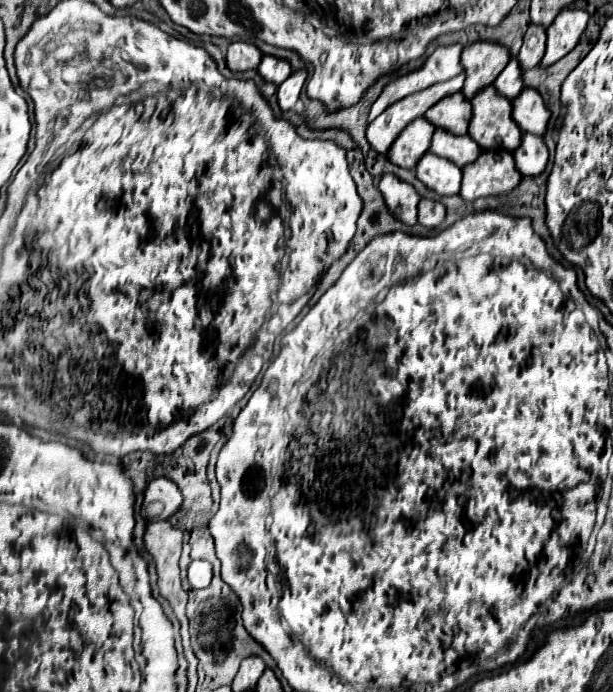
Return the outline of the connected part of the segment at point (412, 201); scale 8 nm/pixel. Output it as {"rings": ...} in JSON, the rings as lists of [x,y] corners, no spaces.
{"rings":[[[385,175],[379,183],[379,191],[385,197],[385,203],[395,219],[405,225],[417,223],[417,205],[421,201],[413,185],[399,181],[395,175]]]}

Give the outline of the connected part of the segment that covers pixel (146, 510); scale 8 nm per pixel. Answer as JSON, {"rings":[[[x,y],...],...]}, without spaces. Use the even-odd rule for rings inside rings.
{"rings":[[[167,477],[153,479],[143,497],[143,517],[147,521],[163,521],[179,513],[183,505],[181,489]]]}

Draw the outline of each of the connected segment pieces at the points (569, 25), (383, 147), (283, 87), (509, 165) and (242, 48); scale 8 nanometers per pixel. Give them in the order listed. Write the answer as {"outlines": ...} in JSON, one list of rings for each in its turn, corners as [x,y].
{"outlines":[[[[563,9],[547,27],[547,51],[541,67],[549,67],[575,49],[589,21],[589,13],[581,9]]],[[[465,75],[453,77],[453,81],[431,85],[429,89],[423,89],[419,93],[413,93],[395,105],[391,105],[387,111],[383,111],[375,121],[367,127],[367,141],[375,151],[381,155],[387,155],[387,149],[393,145],[395,137],[415,119],[423,117],[423,113],[435,105],[435,101],[441,101],[443,97],[449,97],[451,93],[459,93],[463,87]]],[[[305,69],[303,71],[297,71],[293,73],[291,77],[287,77],[287,81],[283,81],[279,87],[277,87],[277,101],[279,101],[279,107],[283,111],[289,111],[293,109],[293,105],[297,103],[299,99],[299,93],[303,89],[303,83],[305,83]]],[[[499,149],[499,153],[485,151],[485,153],[479,155],[479,159],[475,163],[463,167],[463,185],[461,185],[461,193],[459,195],[465,201],[475,201],[479,197],[489,197],[489,195],[507,195],[507,193],[511,193],[519,185],[519,181],[521,181],[521,173],[515,169],[515,161],[513,161],[513,155],[511,153],[507,153],[503,149]]],[[[237,41],[237,43],[231,43],[229,49],[227,49],[227,67],[231,71],[243,73],[243,71],[255,69],[259,65],[261,57],[263,55],[261,55],[261,51],[255,45]]]]}

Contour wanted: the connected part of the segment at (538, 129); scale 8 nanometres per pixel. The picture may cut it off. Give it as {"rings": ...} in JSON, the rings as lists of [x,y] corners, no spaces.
{"rings":[[[523,89],[517,99],[513,99],[513,119],[521,127],[523,133],[545,135],[551,111],[545,107],[543,99],[535,89]]]}

